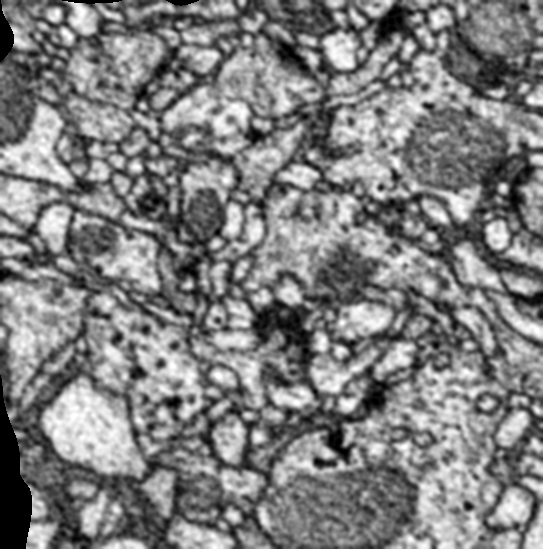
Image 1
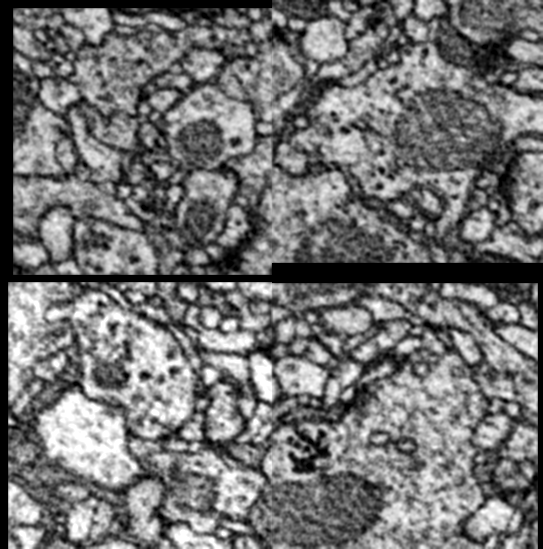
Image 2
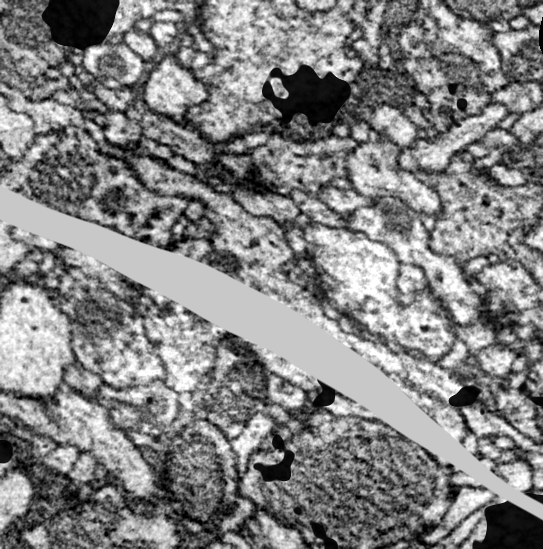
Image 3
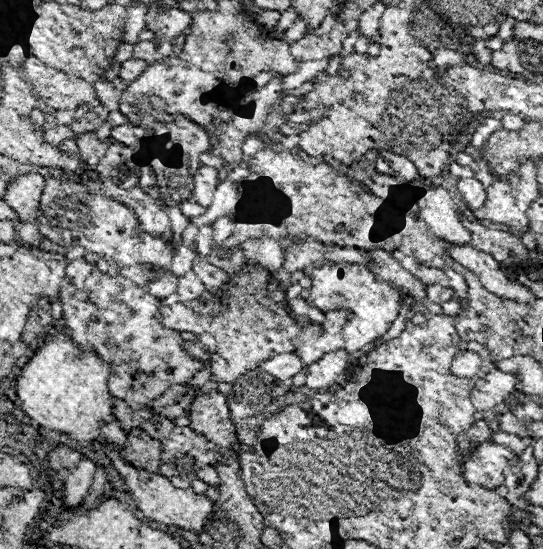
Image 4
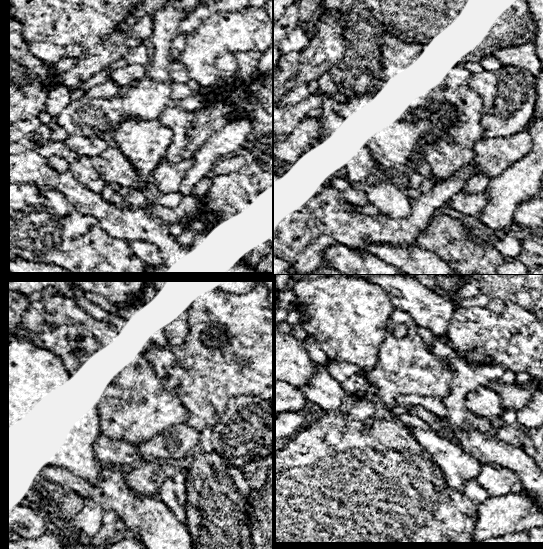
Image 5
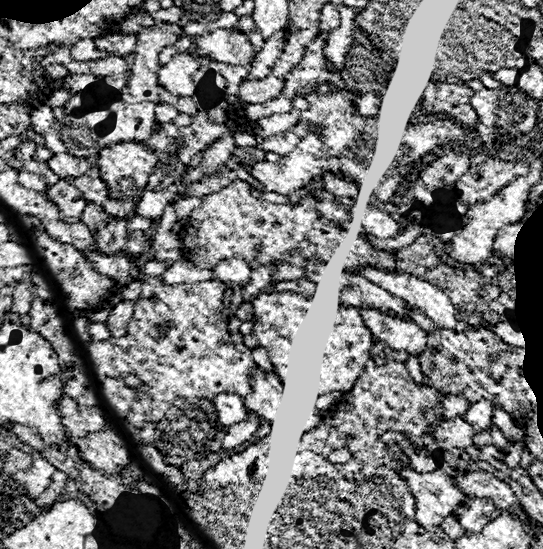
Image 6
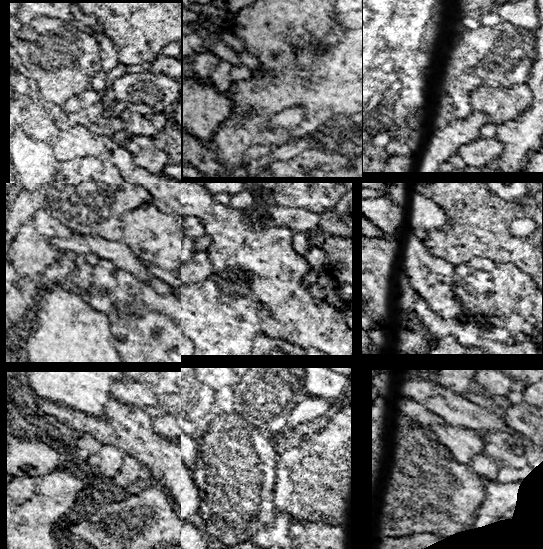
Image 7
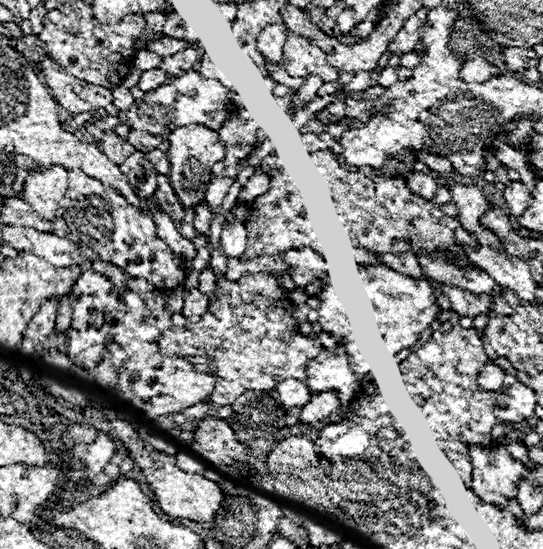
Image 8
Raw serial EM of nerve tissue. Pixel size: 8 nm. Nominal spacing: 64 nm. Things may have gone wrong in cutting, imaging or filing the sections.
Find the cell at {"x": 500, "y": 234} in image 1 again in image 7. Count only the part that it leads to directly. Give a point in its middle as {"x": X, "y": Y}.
{"x": 478, "y": 155}

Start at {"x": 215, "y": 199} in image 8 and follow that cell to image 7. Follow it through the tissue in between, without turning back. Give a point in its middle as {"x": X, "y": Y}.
{"x": 330, "y": 80}

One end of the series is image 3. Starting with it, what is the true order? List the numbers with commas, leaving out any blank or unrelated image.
3, 7, 5, 6, 8, 4, 1, 2

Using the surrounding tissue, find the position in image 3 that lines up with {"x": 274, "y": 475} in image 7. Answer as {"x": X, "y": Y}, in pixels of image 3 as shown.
{"x": 237, "y": 475}

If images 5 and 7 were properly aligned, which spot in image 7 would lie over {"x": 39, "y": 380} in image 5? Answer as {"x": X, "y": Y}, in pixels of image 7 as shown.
{"x": 87, "y": 346}

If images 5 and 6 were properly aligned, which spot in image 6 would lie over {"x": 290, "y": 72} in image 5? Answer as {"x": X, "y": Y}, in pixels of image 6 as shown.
{"x": 281, "y": 90}

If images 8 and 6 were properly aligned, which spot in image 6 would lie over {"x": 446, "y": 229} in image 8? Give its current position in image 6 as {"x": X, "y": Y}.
{"x": 366, "y": 266}

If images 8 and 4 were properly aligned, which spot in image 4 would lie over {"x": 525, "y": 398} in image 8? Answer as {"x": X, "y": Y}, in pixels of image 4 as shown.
{"x": 502, "y": 382}

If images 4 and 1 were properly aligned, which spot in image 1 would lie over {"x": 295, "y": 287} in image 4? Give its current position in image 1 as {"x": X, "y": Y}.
{"x": 320, "y": 319}

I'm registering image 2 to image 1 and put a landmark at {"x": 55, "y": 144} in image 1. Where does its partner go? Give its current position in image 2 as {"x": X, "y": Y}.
{"x": 57, "y": 143}

